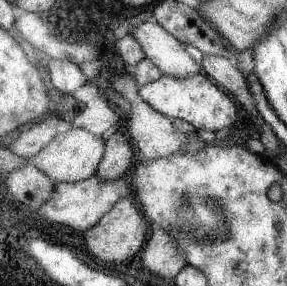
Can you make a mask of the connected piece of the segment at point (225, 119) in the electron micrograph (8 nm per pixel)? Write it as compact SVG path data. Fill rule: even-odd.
M202 72L190 78L174 78L164 75L157 81L139 87L138 94L146 104L168 118L183 119L191 123L196 130L207 129L215 133L225 127L231 127L237 121L237 105L221 86L215 87L209 79L205 79L205 76Z

